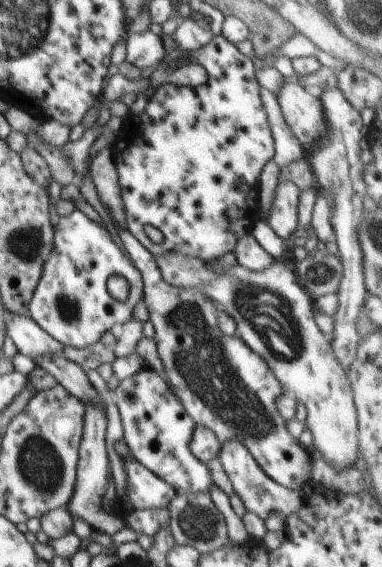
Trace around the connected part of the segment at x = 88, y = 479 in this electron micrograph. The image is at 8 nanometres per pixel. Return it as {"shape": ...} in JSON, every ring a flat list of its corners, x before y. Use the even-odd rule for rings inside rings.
{"shape":[[91,401,91,403,84,403,84,405,85,415,83,417,85,419,83,419,82,440,79,446,76,484,66,509,71,515,75,515,87,522,98,533,106,533,113,536,117,531,125,527,125,523,116,515,112,516,104,513,102,507,103,498,112,476,107,453,106,429,108,419,105,411,97,403]]}

